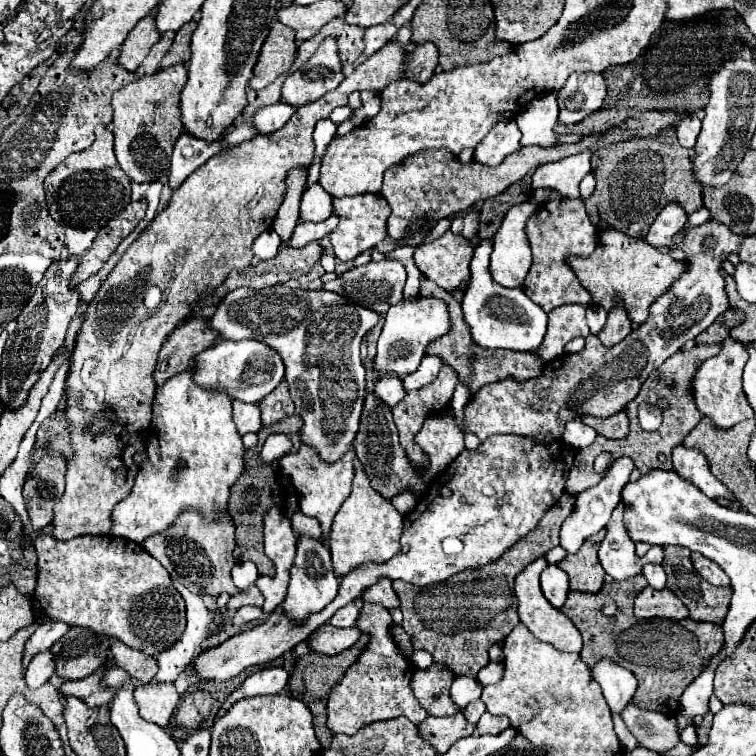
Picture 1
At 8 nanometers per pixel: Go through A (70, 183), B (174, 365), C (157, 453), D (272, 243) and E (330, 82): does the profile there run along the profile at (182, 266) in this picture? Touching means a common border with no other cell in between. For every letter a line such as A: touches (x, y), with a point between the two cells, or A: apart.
A: apart
B: touches (158, 353)
C: touches (122, 500)
D: touches (254, 241)
E: touches (323, 94)

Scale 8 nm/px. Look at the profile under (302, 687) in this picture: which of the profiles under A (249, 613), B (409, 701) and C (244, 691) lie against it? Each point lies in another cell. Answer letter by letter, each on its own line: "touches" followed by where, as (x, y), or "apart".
A: apart
B: touches (339, 680)
C: touches (287, 682)

